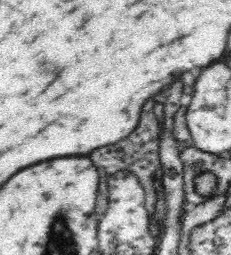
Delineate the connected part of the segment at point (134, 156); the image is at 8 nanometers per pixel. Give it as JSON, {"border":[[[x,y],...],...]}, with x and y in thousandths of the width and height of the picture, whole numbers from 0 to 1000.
{"border":[[[636,392],[610,435],[610,455],[593,502],[541,549],[519,549],[515,561],[463,569],[403,592],[394,631],[429,678],[437,729],[424,733],[424,765],[416,792],[416,831],[455,839],[472,800],[472,749],[450,714],[468,706],[481,686],[502,675],[541,671],[541,678],[576,678],[593,694],[593,710],[610,718],[628,757],[628,808],[641,831],[658,843],[671,831],[671,800],[680,800],[680,761],[671,757],[671,729],[662,725],[671,667],[688,659],[688,557],[693,557],[693,502],[697,478],[680,471],[680,455],[662,439],[671,424],[671,392]]]}

